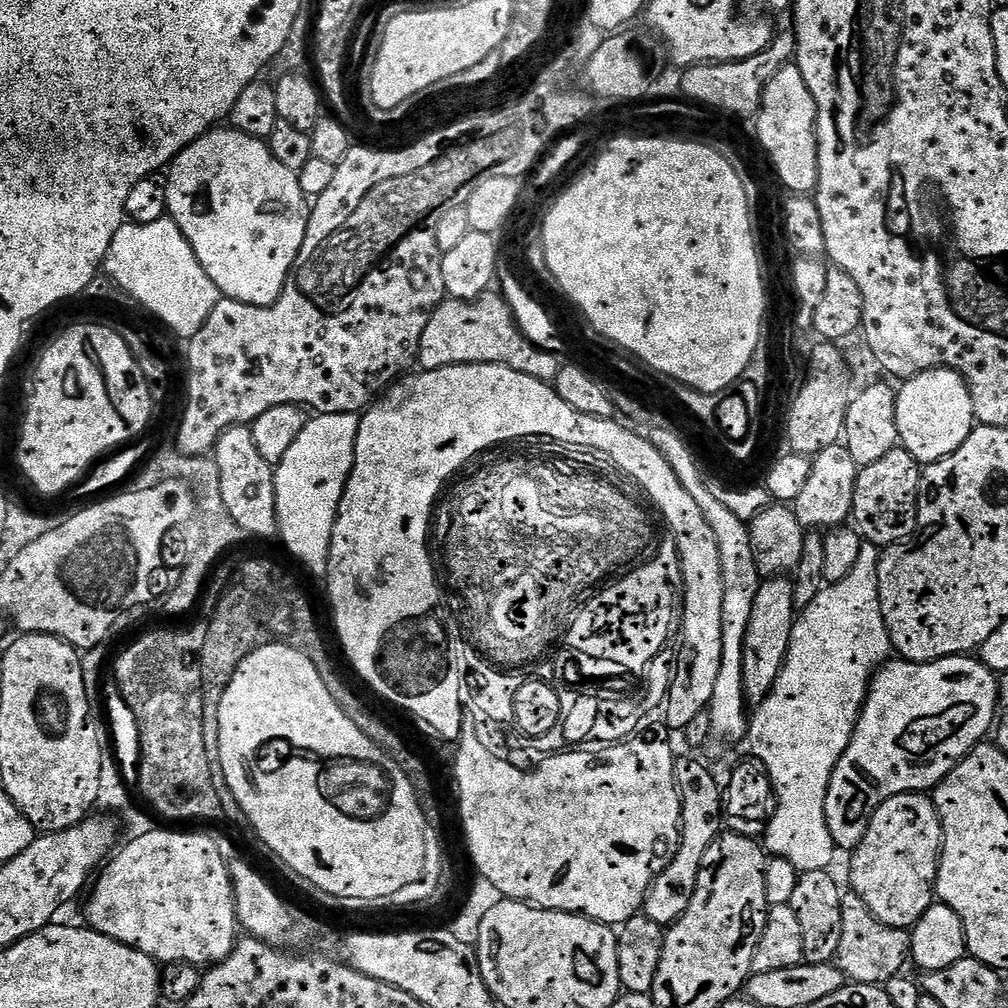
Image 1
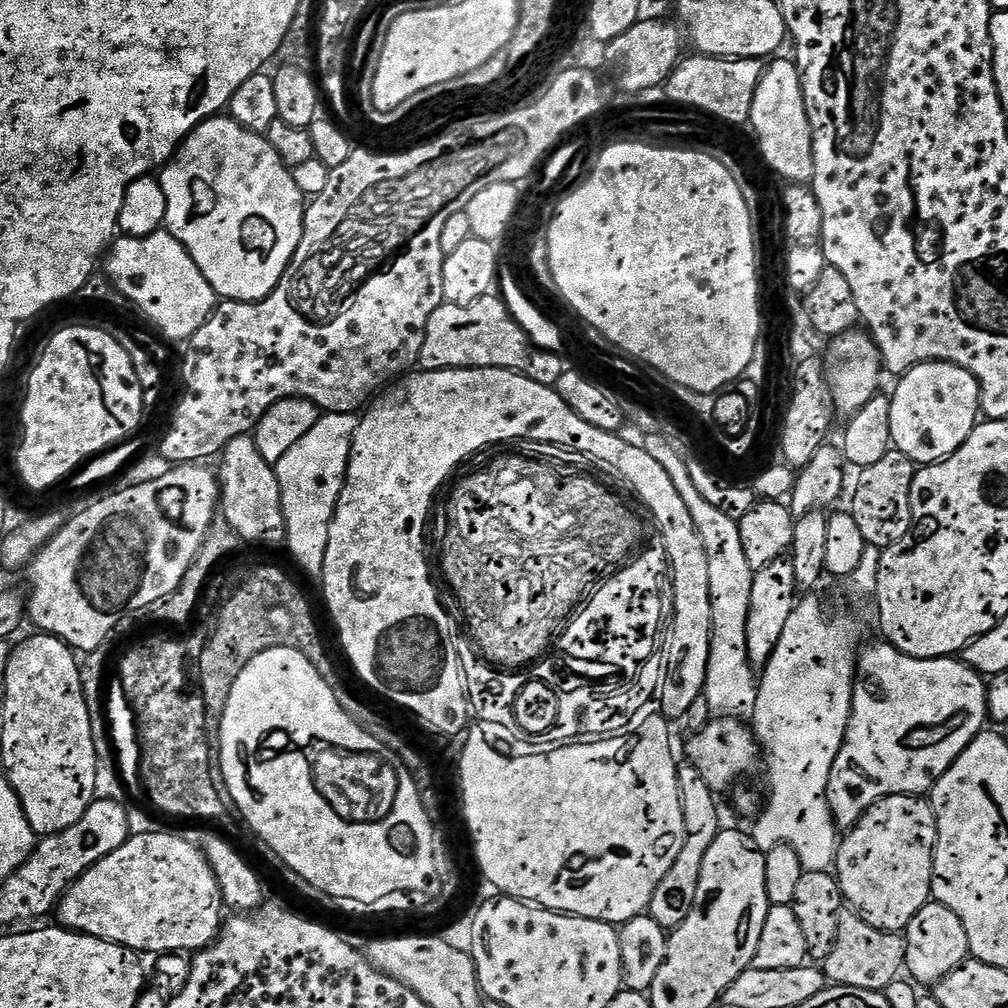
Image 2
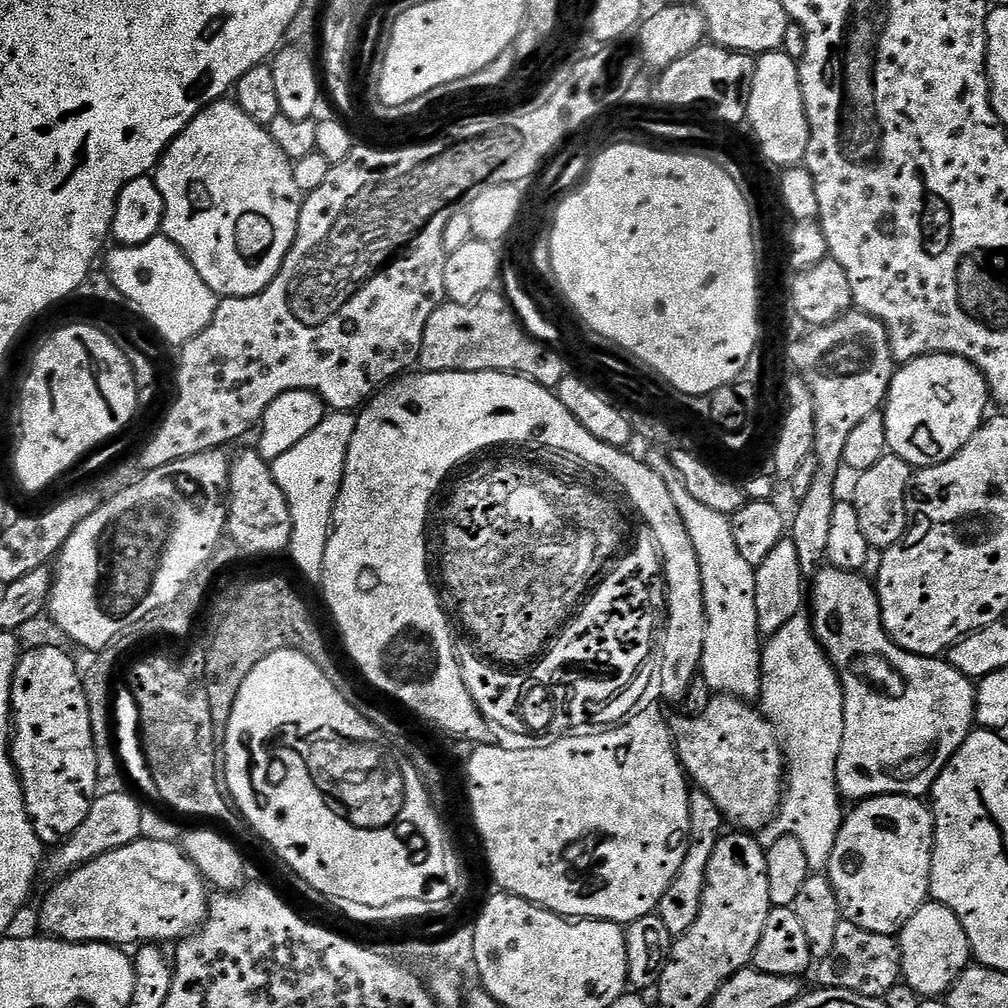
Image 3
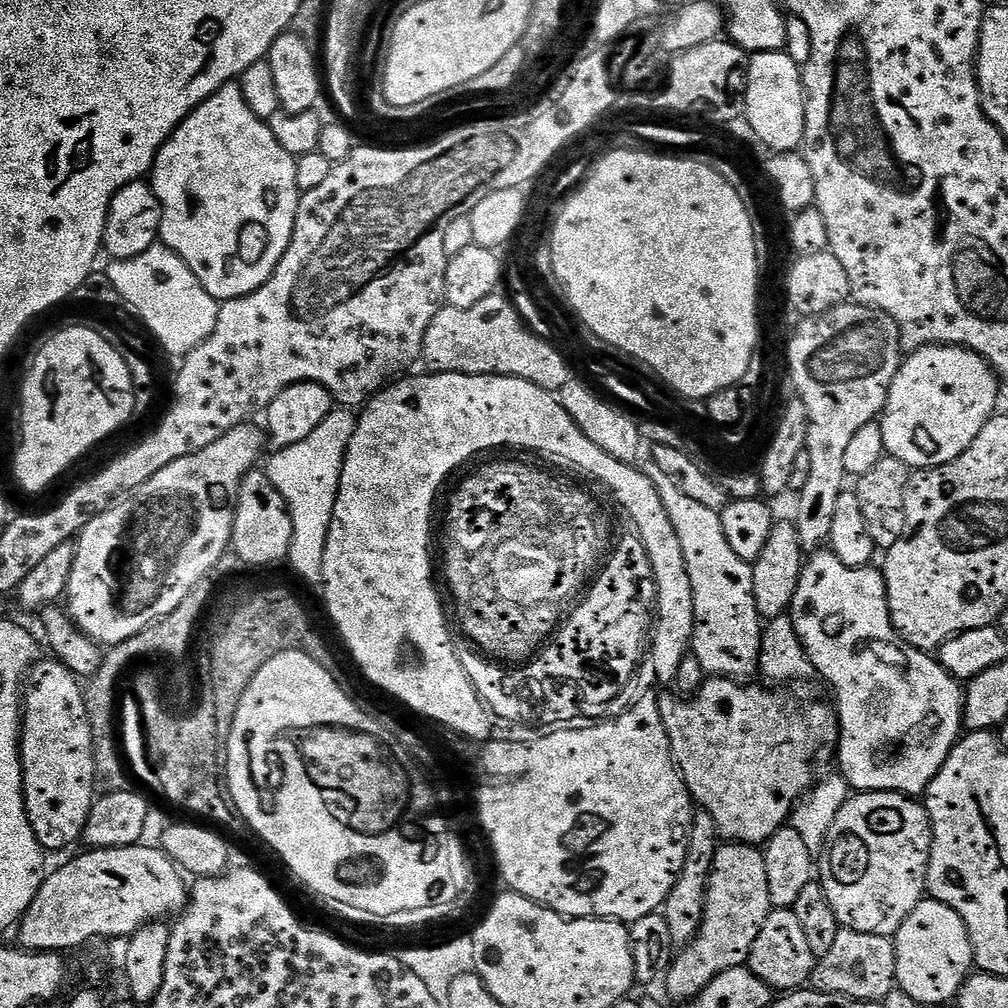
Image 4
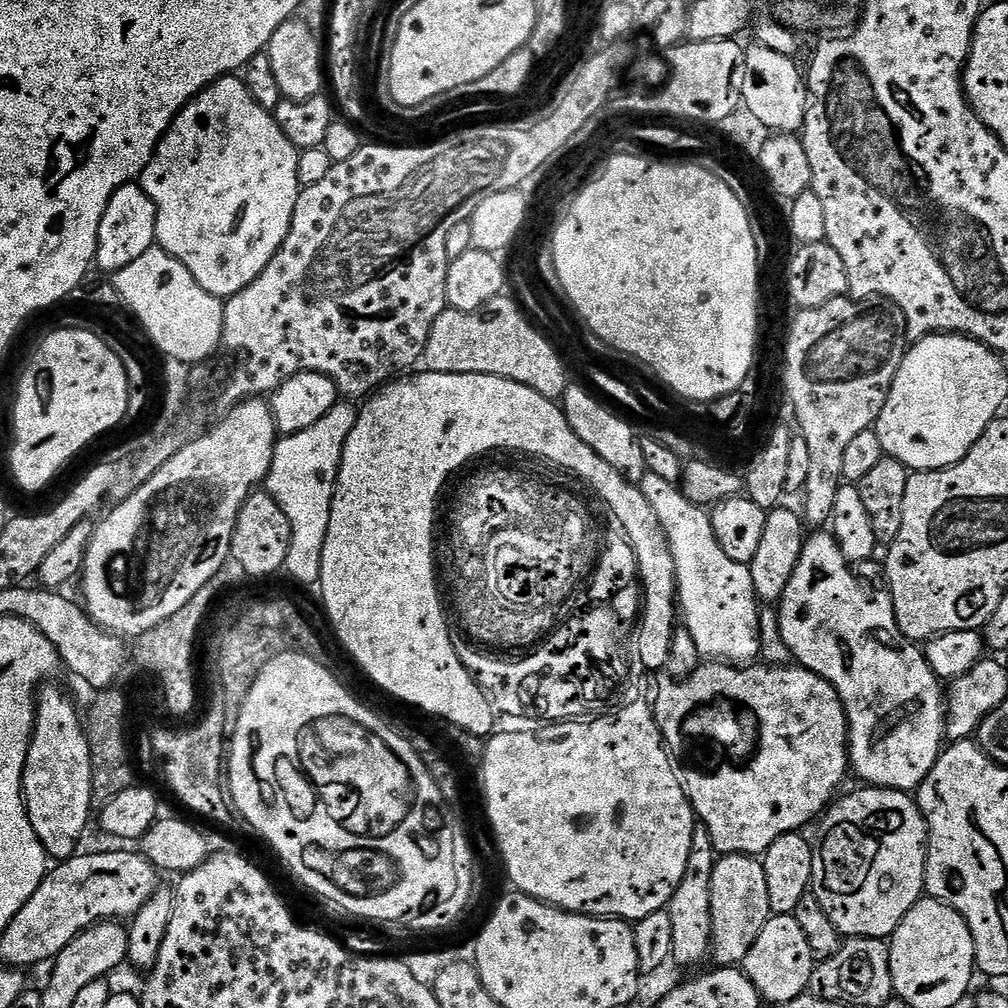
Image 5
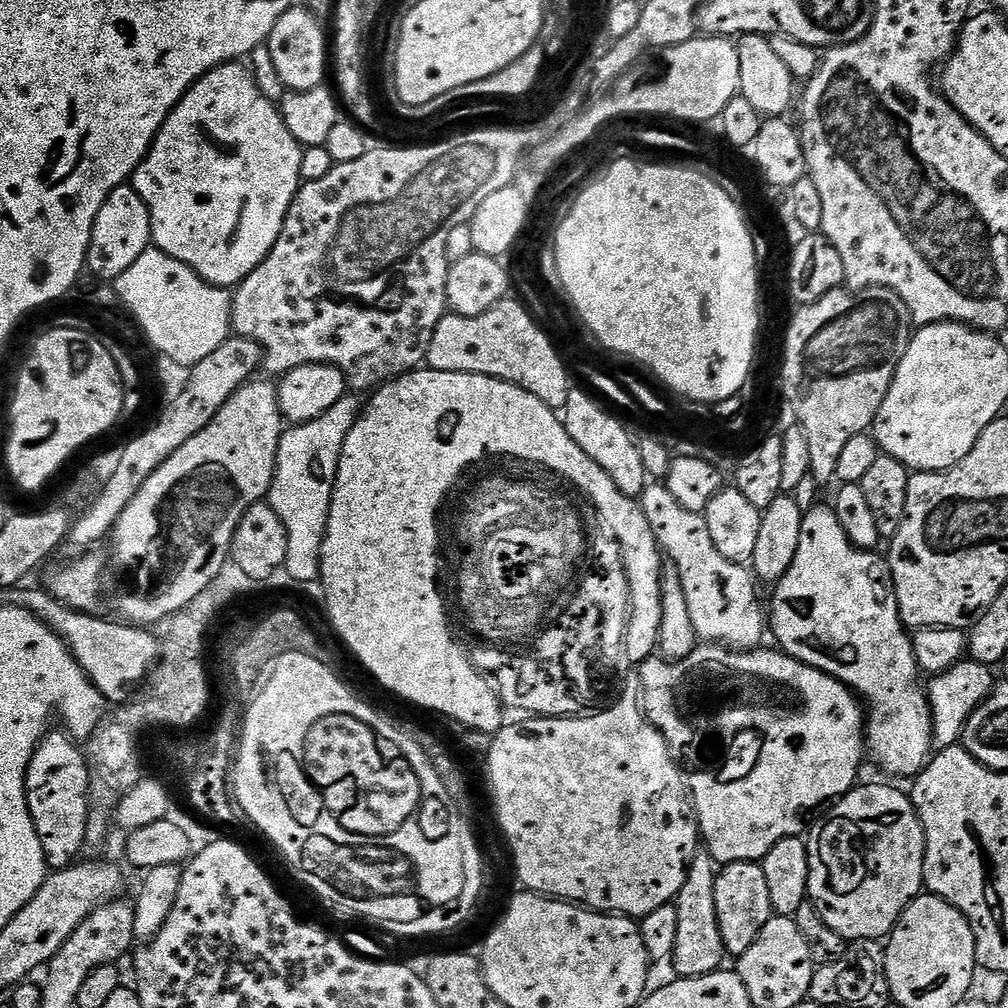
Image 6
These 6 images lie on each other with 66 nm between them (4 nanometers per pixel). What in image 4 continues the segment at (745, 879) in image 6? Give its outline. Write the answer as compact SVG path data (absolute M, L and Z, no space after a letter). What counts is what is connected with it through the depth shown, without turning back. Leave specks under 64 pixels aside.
M724 842L716 849L716 857L712 863L712 873L708 879L708 893L704 899L704 917L702 926L689 944L683 945L673 955L662 985L672 1000L687 1002L694 999L718 974L731 968L743 968L748 963L748 955L754 946L754 938L758 938L758 930L762 930L762 922L766 922L769 912L773 911L770 902L770 886L766 882L766 862L763 851L759 847L739 842Z

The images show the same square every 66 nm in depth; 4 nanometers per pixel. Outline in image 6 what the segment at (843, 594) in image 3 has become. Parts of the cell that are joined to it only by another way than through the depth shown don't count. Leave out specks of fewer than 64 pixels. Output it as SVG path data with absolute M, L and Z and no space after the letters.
M815 506L804 514L798 554L794 554L790 570L776 581L771 592L770 632L776 635L780 643L777 645L794 659L842 681L861 701L866 702L867 759L873 760L888 776L919 776L934 752L932 707L928 705L928 694L922 680L920 684L922 673L916 665L912 641L900 621L887 559L879 551L854 547L850 538L846 538L835 511L831 507Z

